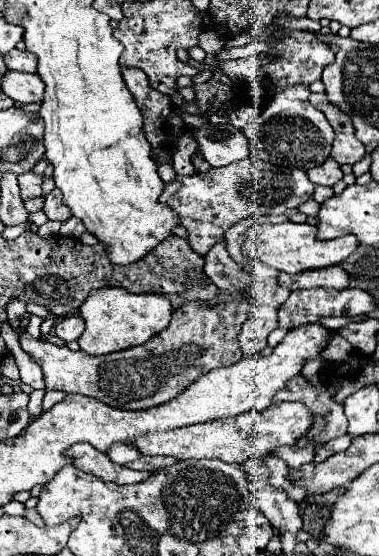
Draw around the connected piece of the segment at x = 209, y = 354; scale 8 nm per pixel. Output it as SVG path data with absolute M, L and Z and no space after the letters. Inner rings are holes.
M224 242L216 244L214 250L206 254L204 268L220 292L243 294L244 300L230 300L216 306L206 306L206 302L186 302L174 310L166 330L158 332L140 346L106 356L88 356L82 350L72 352L66 346L56 346L42 342L40 338L32 338L28 332L20 334L20 346L42 368L48 390L92 396L104 404L110 404L112 408L122 410L146 410L166 404L182 394L202 374L210 372L212 368L232 366L242 358L238 334L252 310L245 293L252 275L243 271L230 258ZM230 266L232 272L228 272Z

